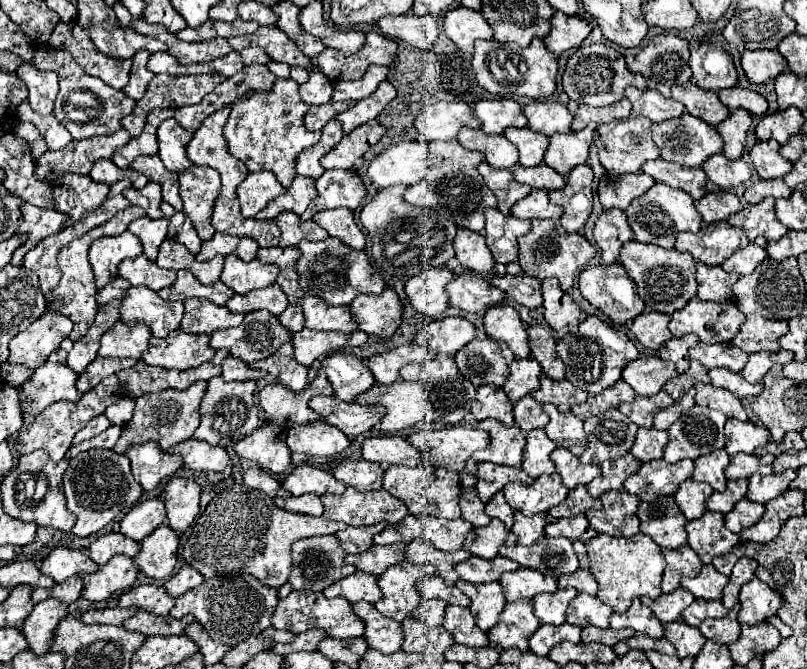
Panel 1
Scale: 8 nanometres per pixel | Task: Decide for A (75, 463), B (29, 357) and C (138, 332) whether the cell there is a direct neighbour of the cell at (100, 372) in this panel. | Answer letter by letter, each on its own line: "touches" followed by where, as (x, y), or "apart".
A: apart
B: apart
C: touches (118, 356)

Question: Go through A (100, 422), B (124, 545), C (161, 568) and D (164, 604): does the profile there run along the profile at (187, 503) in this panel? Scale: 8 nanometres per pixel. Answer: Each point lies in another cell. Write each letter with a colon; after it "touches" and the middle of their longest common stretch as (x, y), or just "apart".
A: apart
B: apart
C: touches (172, 528)
D: apart

